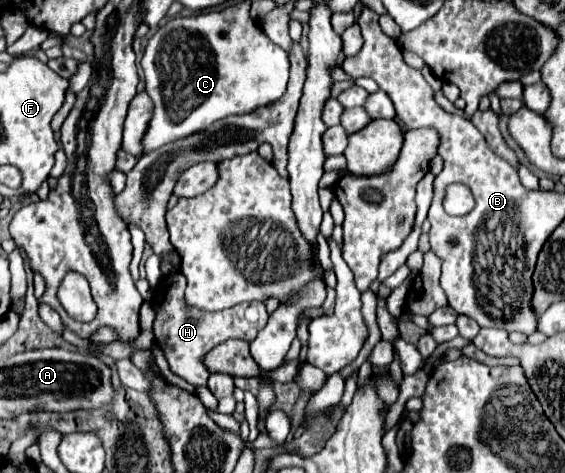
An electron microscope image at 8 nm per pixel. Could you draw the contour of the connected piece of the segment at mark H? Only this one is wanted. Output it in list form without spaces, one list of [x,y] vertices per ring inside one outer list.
[[[181,272],[169,274],[161,280],[161,284],[157,286],[153,294],[151,304],[157,312],[155,324],[153,324],[155,342],[163,350],[171,372],[193,386],[205,386],[209,378],[209,370],[203,364],[203,358],[211,348],[215,348],[217,344],[229,338],[241,338],[241,340],[251,342],[255,334],[267,324],[267,318],[269,318],[263,302],[243,302],[243,304],[237,304],[233,308],[219,310],[219,312],[205,312],[205,310],[195,310],[193,306],[187,306],[185,278]]]

